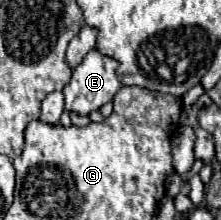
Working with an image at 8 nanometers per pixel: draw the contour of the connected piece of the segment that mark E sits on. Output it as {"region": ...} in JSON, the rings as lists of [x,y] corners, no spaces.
{"region":[[[91,49],[73,69],[73,77],[63,89],[65,109],[89,115],[91,111],[97,111],[101,105],[109,103],[123,87],[115,73],[117,67],[119,63],[113,57]]]}

